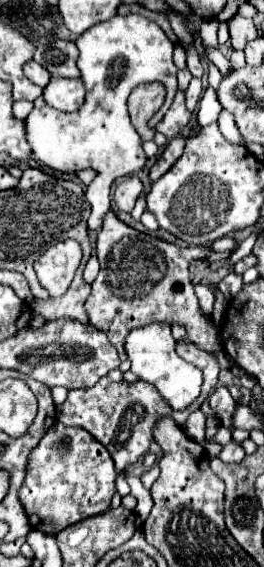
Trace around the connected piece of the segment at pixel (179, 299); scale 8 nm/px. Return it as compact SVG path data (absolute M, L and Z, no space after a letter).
M114 213L106 215L104 225L96 237L100 273L92 283L90 297L86 299L86 311L90 323L108 335L122 361L128 359L128 353L124 349L128 333L152 323L178 323L186 327L190 341L200 349L210 353L222 351L220 329L210 321L210 317L204 315L188 277L190 261L194 261L196 257L208 257L210 253L210 245L182 249L174 243L164 243L156 237L138 233L136 229L116 219Z

